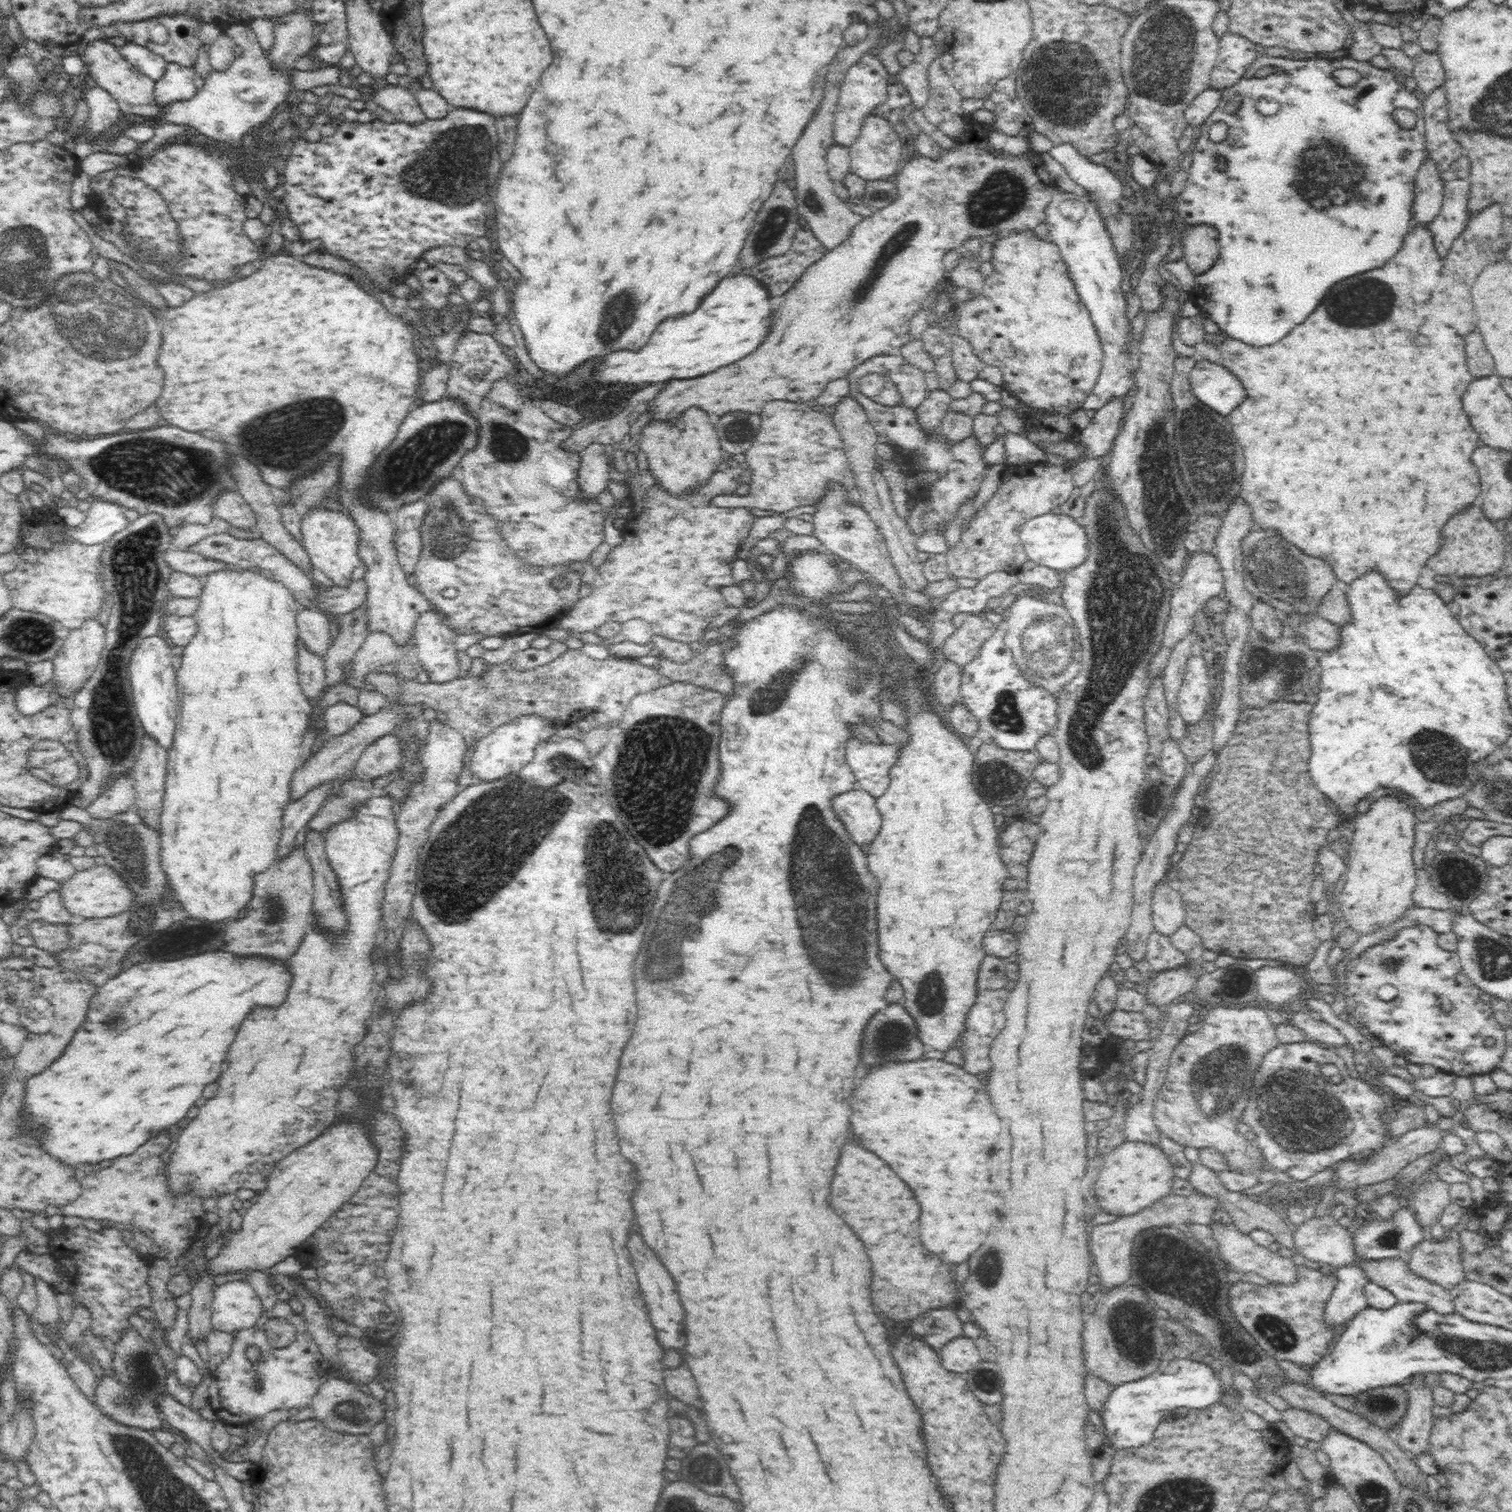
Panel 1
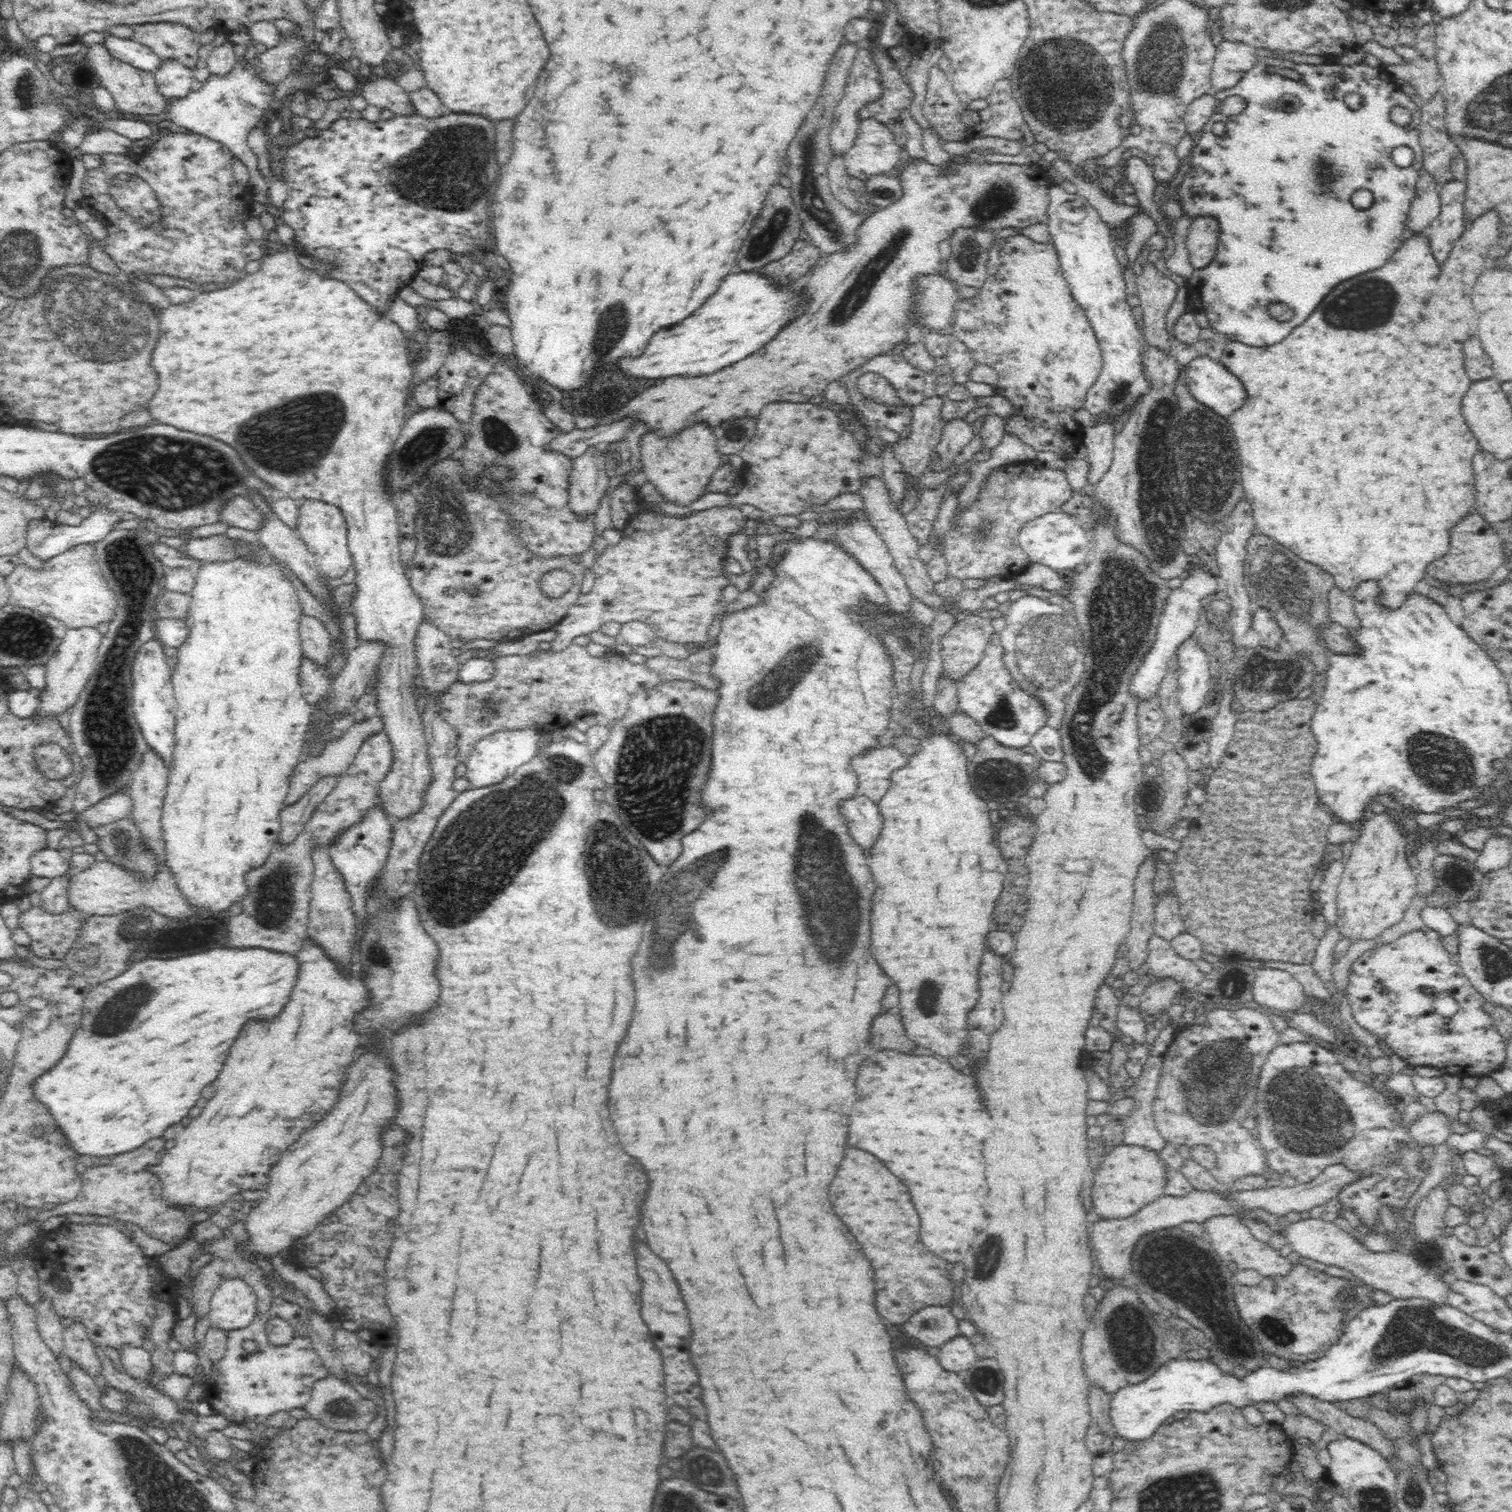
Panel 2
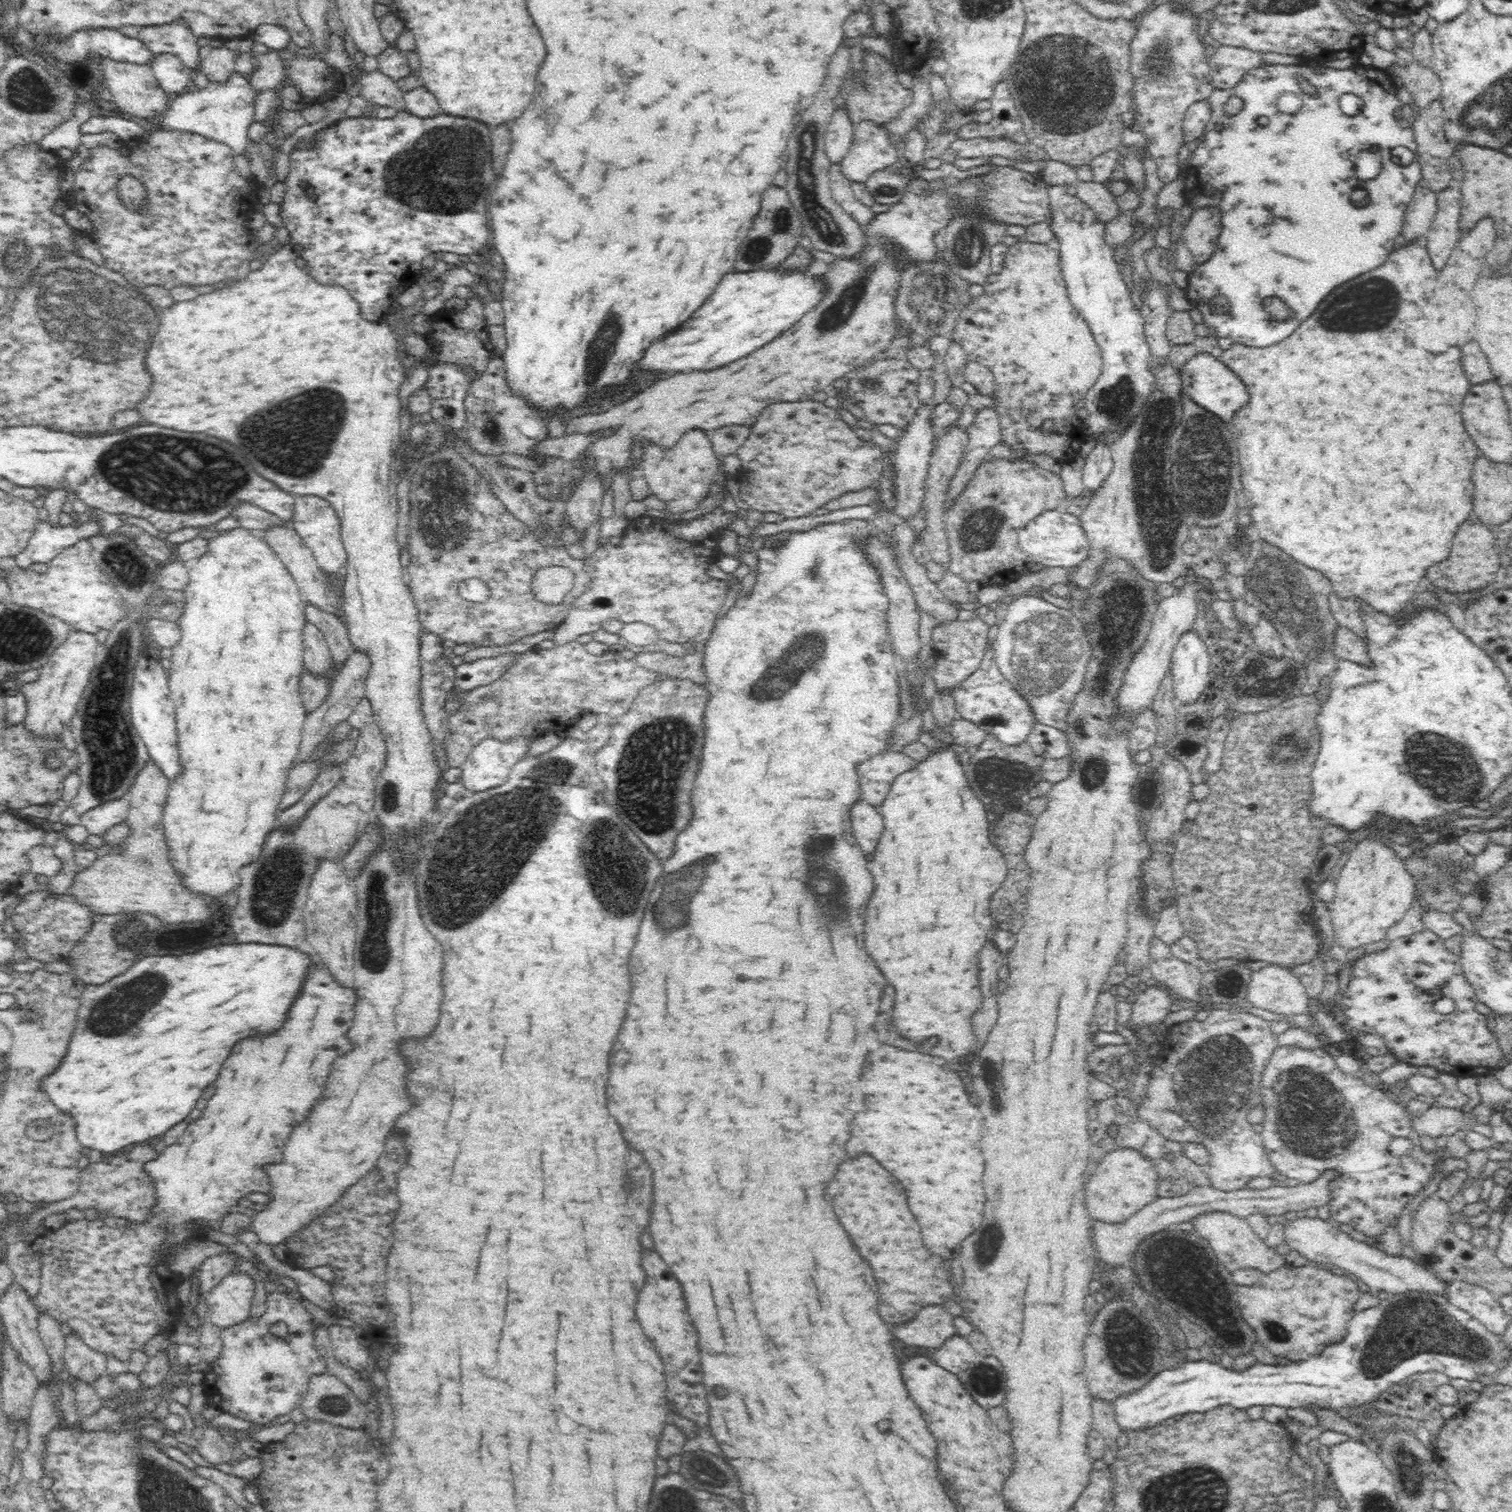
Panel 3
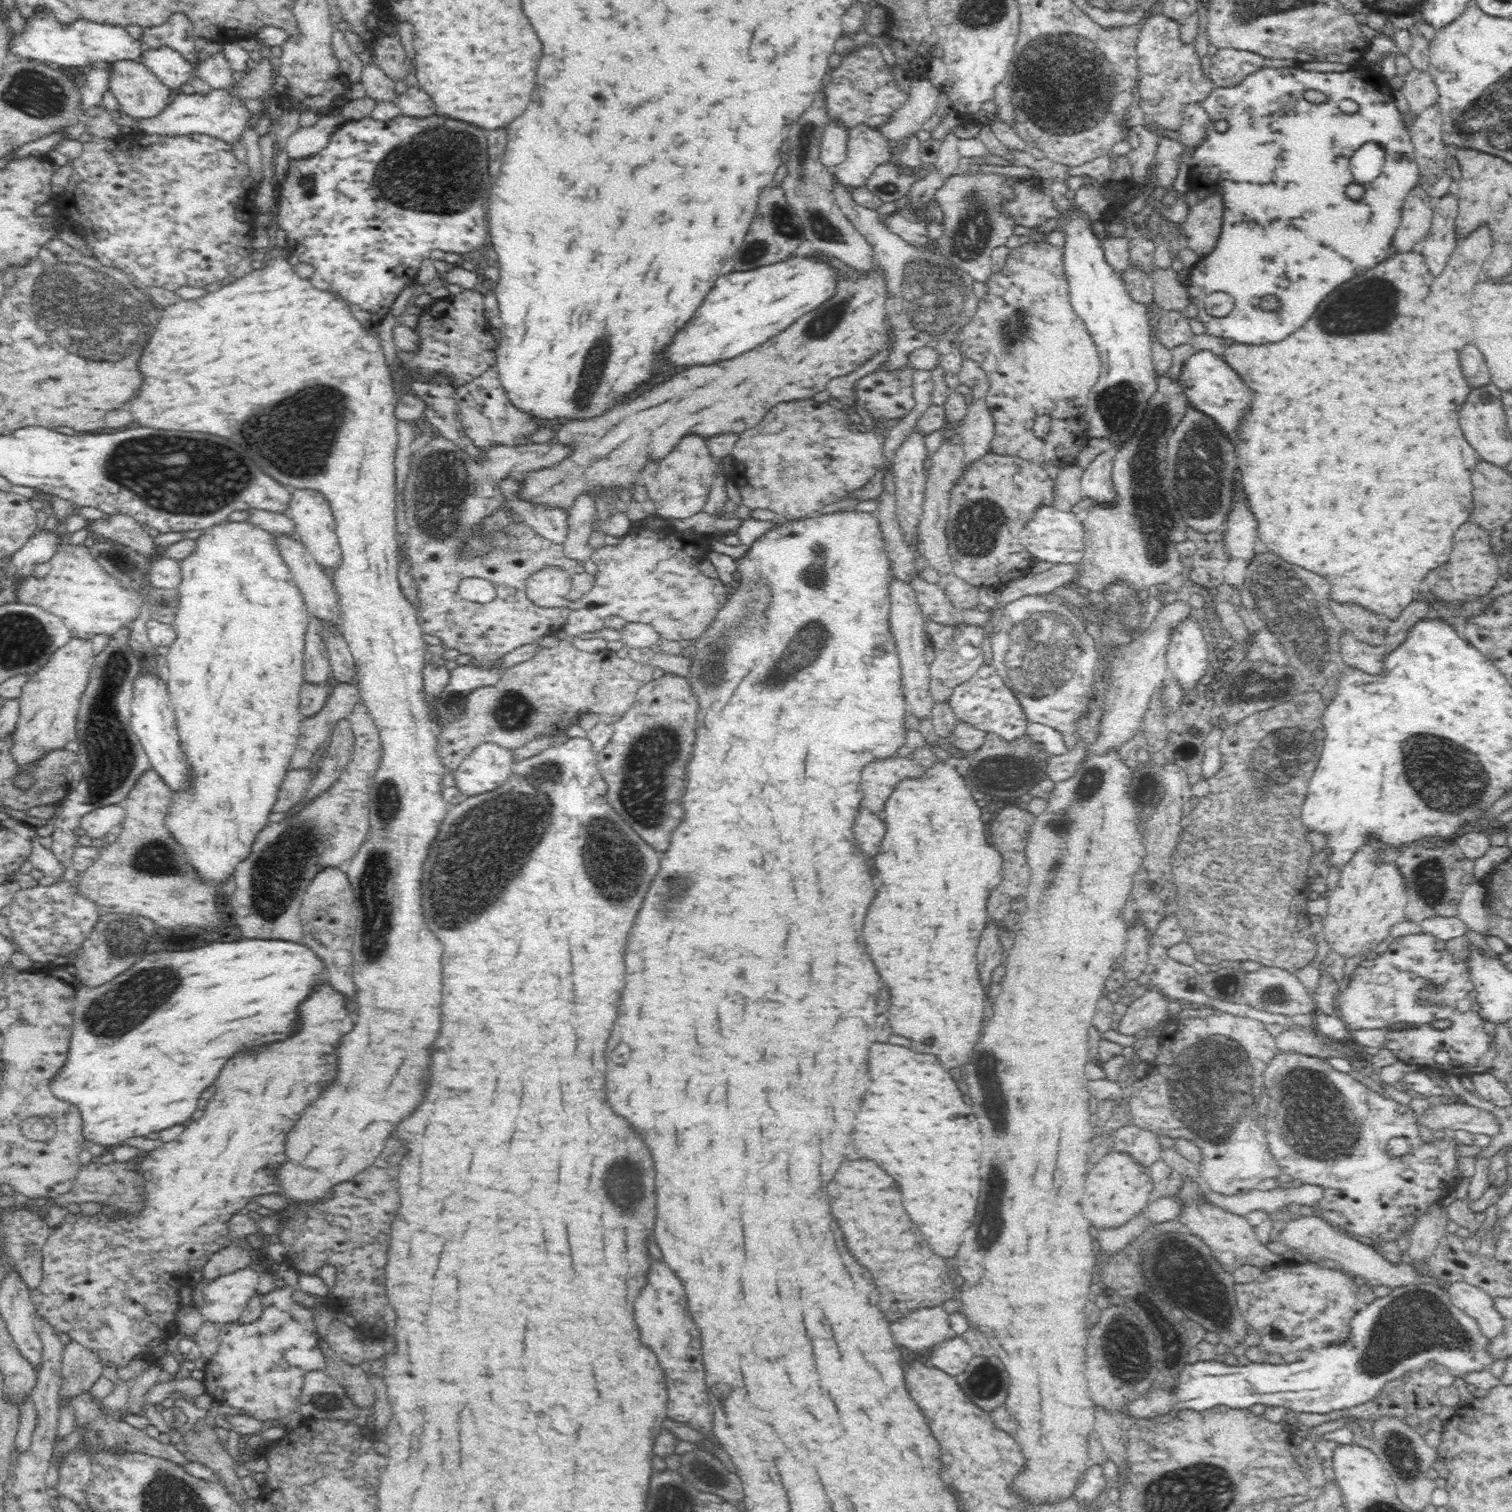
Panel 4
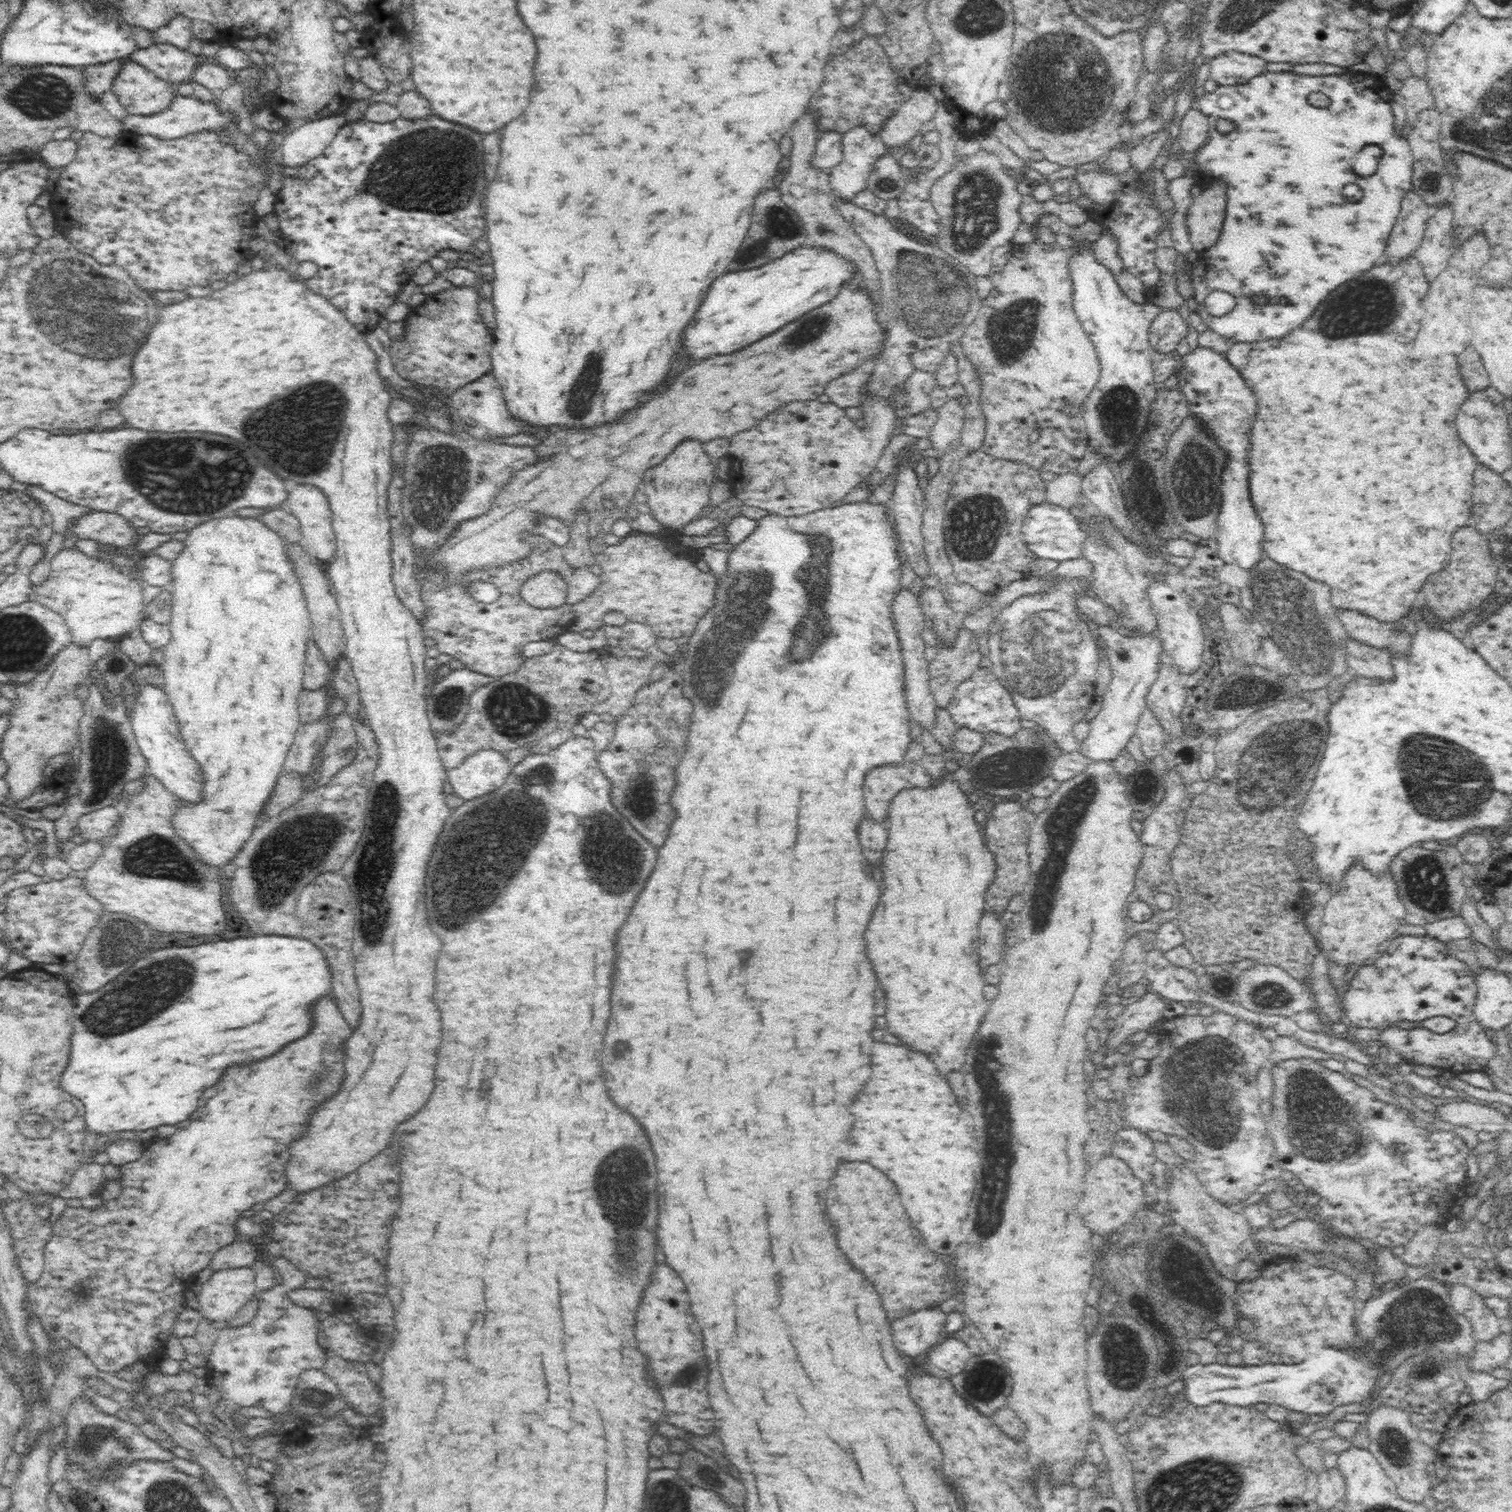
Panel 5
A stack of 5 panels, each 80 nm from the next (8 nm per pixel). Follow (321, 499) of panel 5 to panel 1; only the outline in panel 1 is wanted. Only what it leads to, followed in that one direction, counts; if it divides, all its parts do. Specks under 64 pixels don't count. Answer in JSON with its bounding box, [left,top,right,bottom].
[301,507,362,587]

